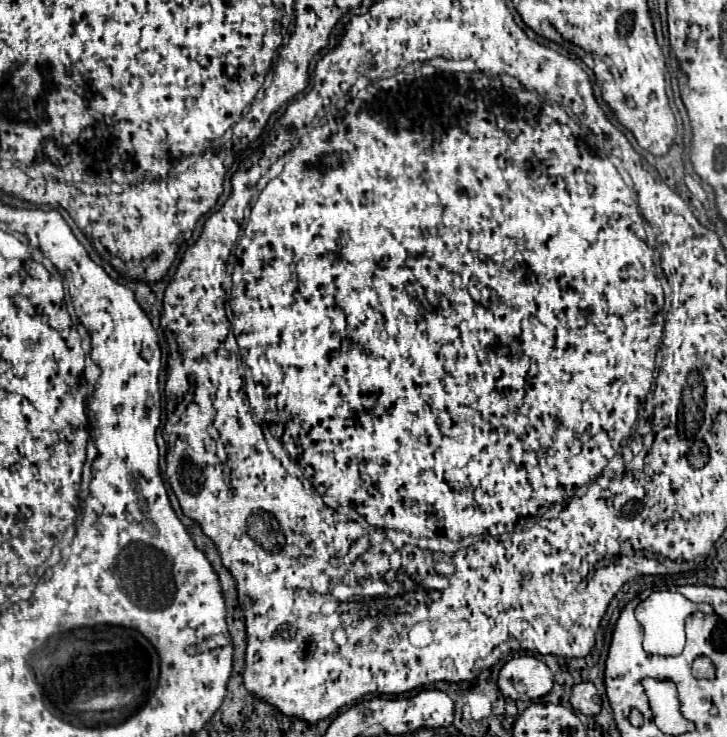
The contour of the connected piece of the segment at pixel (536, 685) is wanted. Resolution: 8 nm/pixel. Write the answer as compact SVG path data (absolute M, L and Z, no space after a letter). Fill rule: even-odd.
M534 656L512 658L498 676L500 692L512 700L538 700L546 696L552 686L554 676L550 668Z

